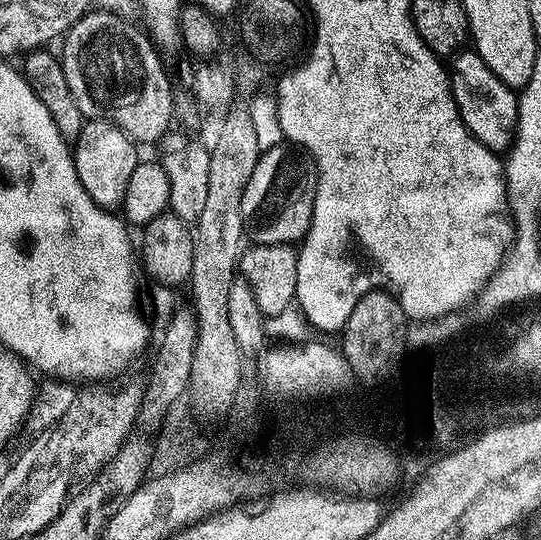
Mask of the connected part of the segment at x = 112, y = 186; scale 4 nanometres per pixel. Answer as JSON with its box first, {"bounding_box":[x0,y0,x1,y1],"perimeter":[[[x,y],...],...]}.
{"bounding_box":[73,121,141,208],"perimeter":[[[84,121],[81,136],[73,144],[75,167],[85,192],[93,196],[98,206],[115,208],[122,203],[125,188],[129,188],[129,176],[133,176],[133,168],[137,168],[141,160],[141,154],[135,150],[138,150],[136,143],[120,132],[112,122]]]}

